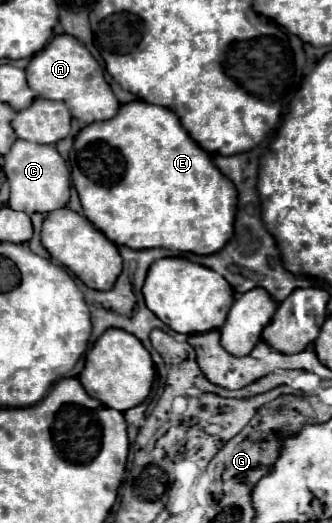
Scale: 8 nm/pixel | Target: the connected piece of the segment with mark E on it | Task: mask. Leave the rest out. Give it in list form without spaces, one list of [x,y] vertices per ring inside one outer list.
[[[130,101],[120,107],[120,111],[114,119],[92,123],[92,125],[84,127],[74,139],[74,147],[70,151],[70,165],[72,165],[72,183],[80,195],[84,215],[88,217],[88,221],[92,221],[92,225],[96,229],[100,229],[116,245],[126,245],[130,249],[162,247],[162,249],[180,251],[180,253],[212,255],[212,253],[218,253],[230,241],[230,237],[234,233],[234,217],[236,217],[236,201],[238,201],[238,193],[236,193],[234,185],[220,173],[220,169],[214,165],[212,157],[204,149],[200,149],[200,145],[196,145],[196,141],[192,141],[188,133],[184,133],[180,119],[166,107],[150,105],[146,101]]]

